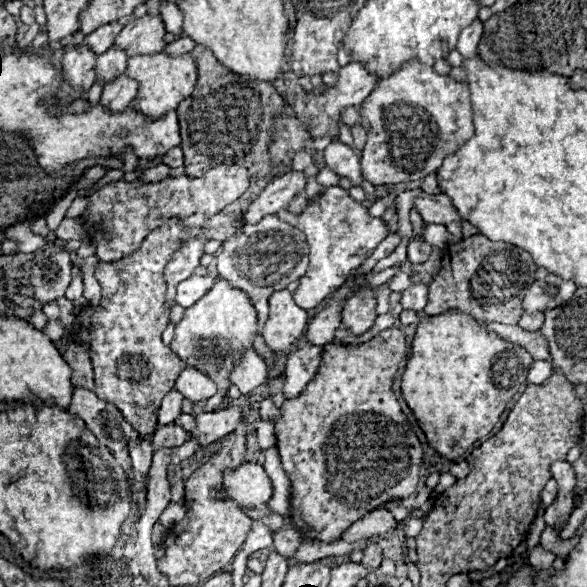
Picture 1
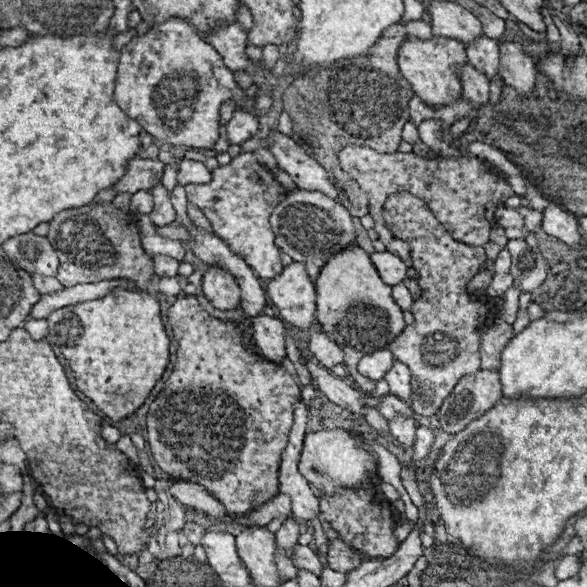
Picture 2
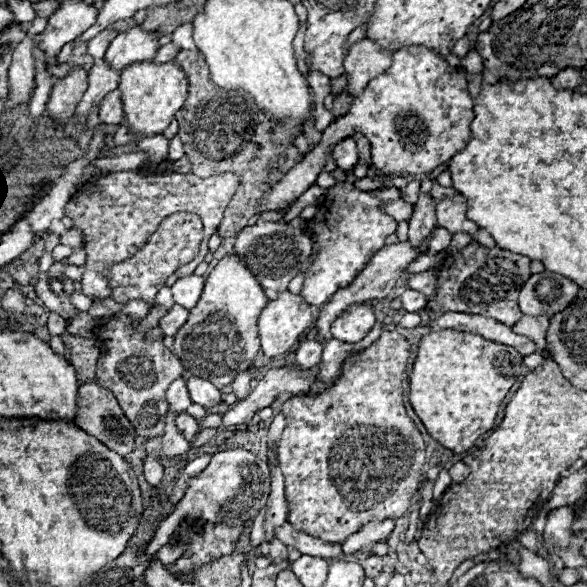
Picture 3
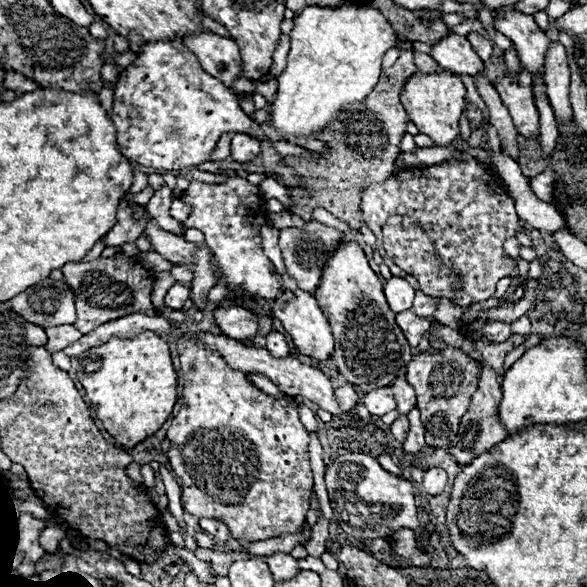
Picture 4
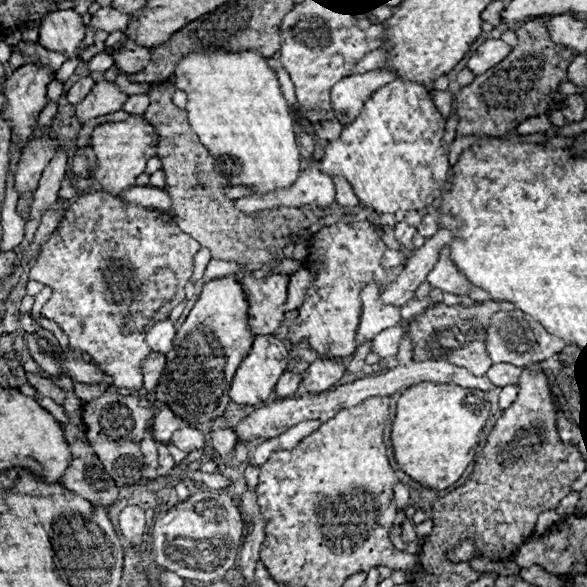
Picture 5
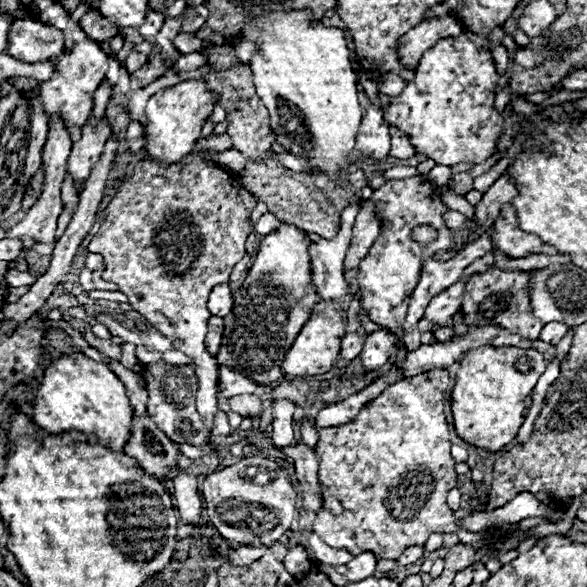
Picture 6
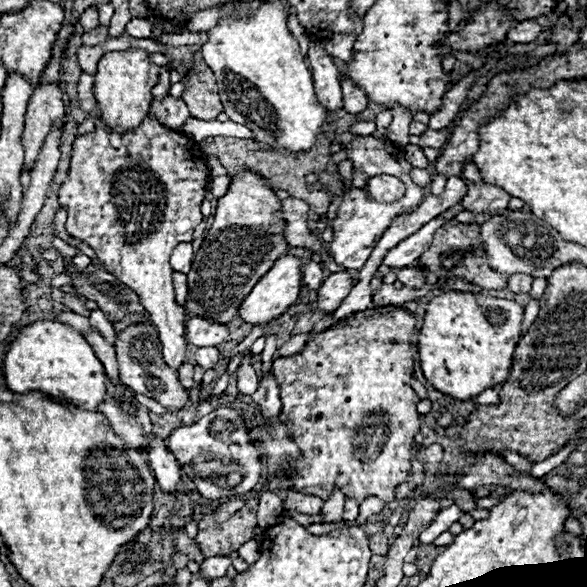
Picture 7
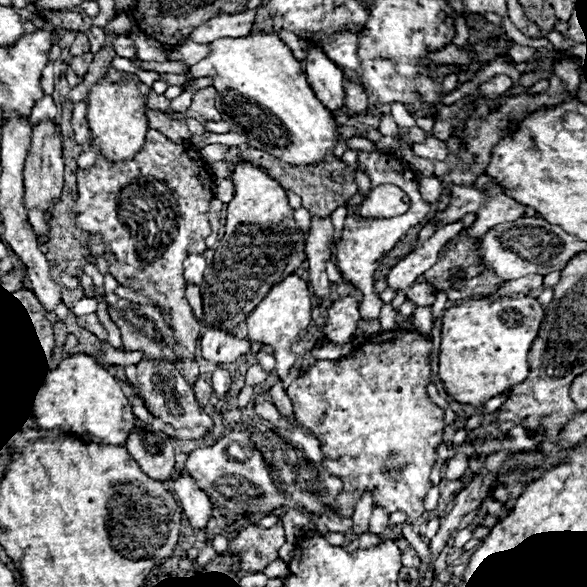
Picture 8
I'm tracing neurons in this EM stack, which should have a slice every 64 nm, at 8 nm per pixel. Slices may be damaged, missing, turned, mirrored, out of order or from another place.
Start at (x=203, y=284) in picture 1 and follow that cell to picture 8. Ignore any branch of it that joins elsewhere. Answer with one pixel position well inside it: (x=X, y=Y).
(x=194, y=266)

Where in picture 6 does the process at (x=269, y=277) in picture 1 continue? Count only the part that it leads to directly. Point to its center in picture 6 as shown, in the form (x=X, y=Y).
(x=329, y=280)

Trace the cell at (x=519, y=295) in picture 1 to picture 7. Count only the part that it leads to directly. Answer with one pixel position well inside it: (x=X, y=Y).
(x=458, y=250)

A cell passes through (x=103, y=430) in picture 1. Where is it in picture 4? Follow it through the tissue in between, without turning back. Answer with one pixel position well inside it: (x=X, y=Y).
(x=481, y=426)

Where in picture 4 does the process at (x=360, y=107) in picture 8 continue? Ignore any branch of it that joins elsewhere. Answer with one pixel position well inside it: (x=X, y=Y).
(x=222, y=152)

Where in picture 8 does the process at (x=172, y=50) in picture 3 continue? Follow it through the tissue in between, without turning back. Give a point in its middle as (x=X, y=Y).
(x=124, y=46)

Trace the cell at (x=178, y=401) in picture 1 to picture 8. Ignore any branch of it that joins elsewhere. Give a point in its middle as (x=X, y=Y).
(x=215, y=348)

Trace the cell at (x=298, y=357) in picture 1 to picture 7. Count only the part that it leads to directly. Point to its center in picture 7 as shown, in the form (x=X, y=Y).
(x=313, y=275)

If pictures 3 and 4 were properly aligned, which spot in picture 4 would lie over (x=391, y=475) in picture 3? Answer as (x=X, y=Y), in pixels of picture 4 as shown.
(x=200, y=469)

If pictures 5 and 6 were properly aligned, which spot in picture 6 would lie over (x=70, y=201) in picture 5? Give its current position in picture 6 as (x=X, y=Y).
(x=128, y=171)

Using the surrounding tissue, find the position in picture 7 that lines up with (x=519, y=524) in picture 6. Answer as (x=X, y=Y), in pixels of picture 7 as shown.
(x=483, y=488)

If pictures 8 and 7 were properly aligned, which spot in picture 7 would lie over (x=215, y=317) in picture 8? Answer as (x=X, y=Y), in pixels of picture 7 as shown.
(x=204, y=301)

